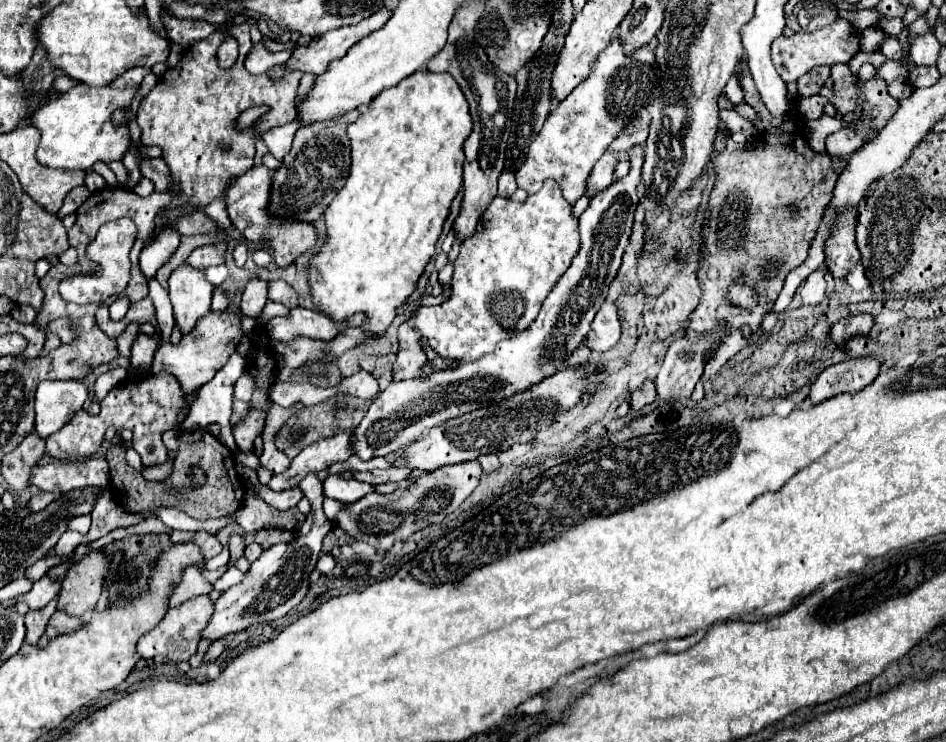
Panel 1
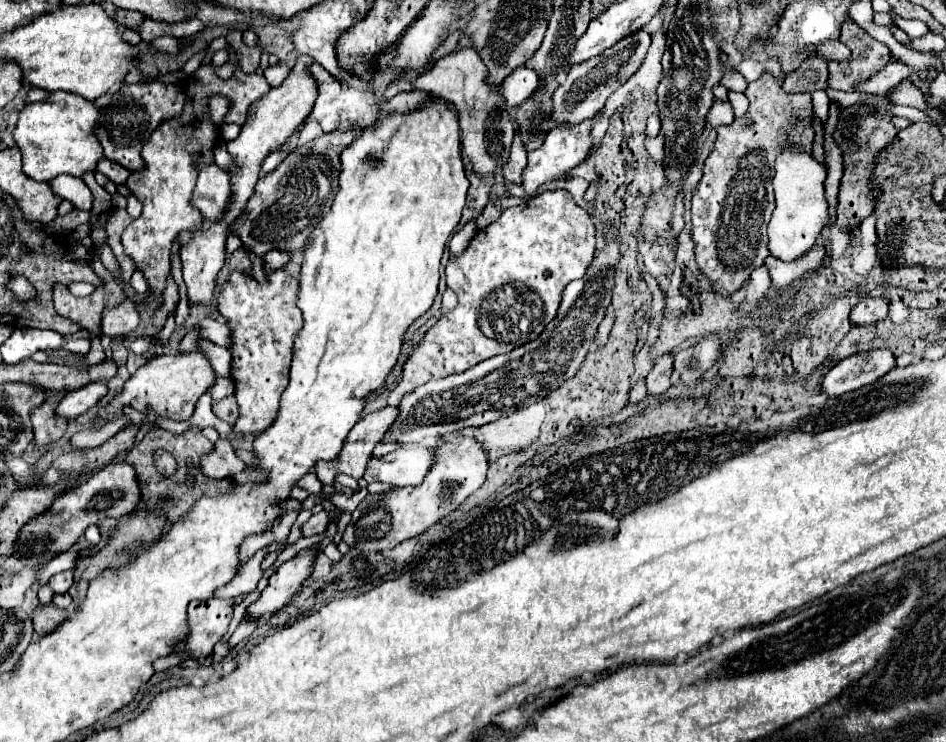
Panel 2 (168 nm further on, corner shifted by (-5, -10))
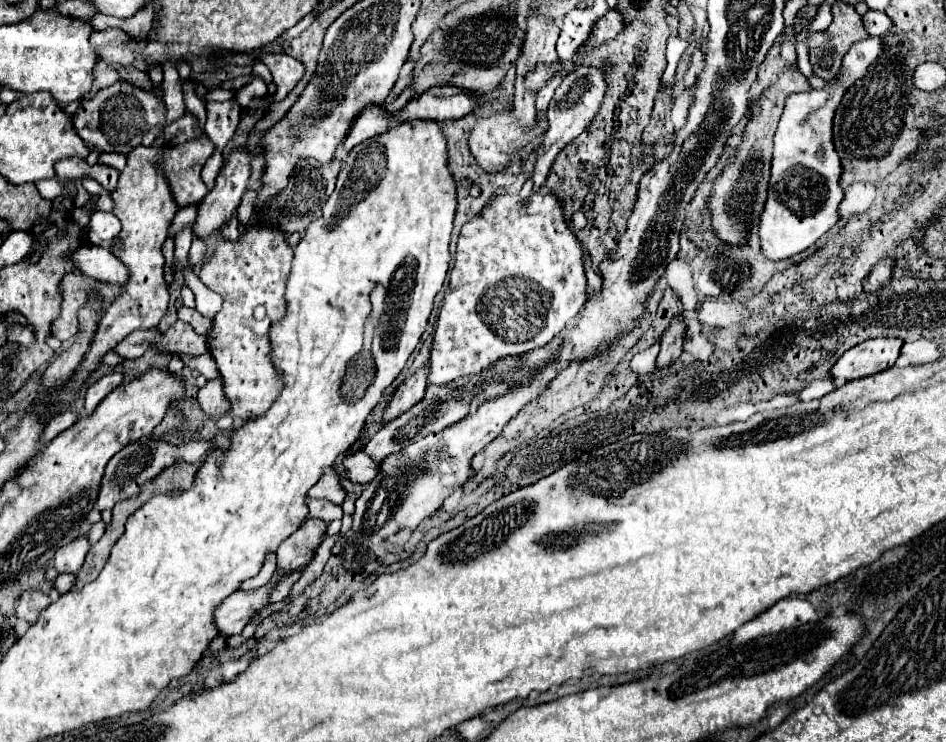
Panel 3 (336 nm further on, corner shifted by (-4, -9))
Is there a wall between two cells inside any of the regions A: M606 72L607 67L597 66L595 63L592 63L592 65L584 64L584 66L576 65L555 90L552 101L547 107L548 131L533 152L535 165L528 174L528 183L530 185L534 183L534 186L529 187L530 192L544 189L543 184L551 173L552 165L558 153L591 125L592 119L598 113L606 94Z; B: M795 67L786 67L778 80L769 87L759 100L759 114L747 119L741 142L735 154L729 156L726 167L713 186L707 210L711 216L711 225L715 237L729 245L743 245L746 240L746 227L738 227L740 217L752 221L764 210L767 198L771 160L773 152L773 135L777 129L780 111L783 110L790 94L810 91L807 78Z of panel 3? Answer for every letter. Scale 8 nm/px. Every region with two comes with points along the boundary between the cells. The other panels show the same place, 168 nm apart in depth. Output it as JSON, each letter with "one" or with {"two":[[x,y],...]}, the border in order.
{"A":"one","B":"one"}

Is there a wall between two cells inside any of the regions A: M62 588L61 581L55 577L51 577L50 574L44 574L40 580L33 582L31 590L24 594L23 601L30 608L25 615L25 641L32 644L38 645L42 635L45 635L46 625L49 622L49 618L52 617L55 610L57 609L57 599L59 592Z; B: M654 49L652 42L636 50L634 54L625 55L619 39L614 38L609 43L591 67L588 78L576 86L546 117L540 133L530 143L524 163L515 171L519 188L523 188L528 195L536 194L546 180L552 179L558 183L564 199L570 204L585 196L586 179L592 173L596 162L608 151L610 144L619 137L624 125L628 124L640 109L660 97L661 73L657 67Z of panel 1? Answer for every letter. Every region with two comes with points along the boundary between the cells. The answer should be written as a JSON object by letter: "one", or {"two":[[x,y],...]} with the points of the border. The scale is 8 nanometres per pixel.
{"A":{"two":[[57,598],[50,599],[38,609],[29,610]]},"B":"one"}

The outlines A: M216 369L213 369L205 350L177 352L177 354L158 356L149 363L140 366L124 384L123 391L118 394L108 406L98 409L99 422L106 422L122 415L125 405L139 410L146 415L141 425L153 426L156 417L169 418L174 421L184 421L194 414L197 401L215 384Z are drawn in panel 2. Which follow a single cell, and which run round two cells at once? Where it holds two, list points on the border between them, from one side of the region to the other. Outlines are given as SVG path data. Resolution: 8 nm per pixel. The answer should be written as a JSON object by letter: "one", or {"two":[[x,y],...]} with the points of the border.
{"A":"one"}

